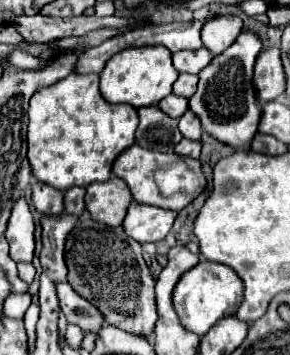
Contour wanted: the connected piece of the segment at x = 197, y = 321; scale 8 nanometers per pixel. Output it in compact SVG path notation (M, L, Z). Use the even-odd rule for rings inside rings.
M203 260L195 268L185 272L173 290L173 304L175 304L181 324L187 330L195 332L197 336L207 334L207 330L217 320L221 320L225 316L233 316L237 312L241 300L243 300L241 278L225 264L217 264L217 262L209 262L209 260Z

